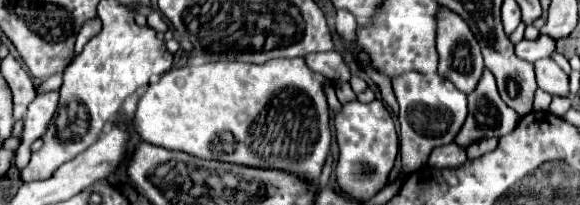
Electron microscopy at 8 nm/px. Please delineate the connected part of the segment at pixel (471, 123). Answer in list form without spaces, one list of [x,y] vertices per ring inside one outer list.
[[[489,70],[483,72],[483,80],[477,84],[475,92],[467,96],[469,116],[455,138],[455,144],[461,148],[471,146],[473,142],[489,136],[505,136],[519,122],[519,114],[511,110],[499,96],[495,78]]]

